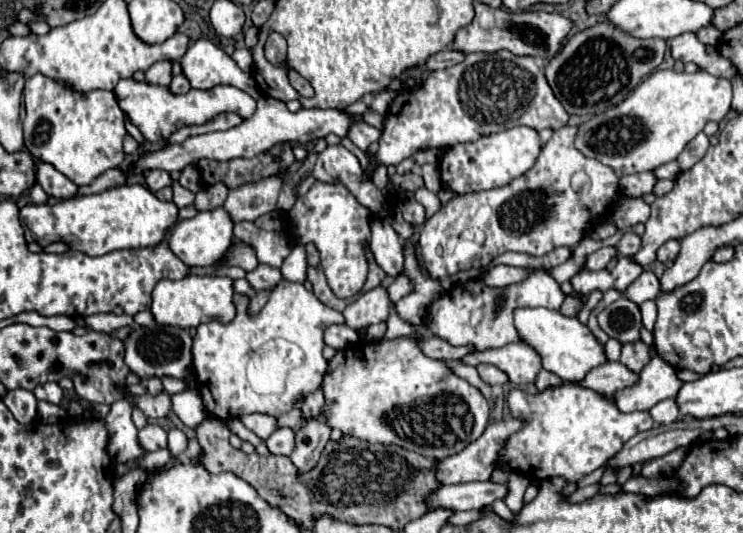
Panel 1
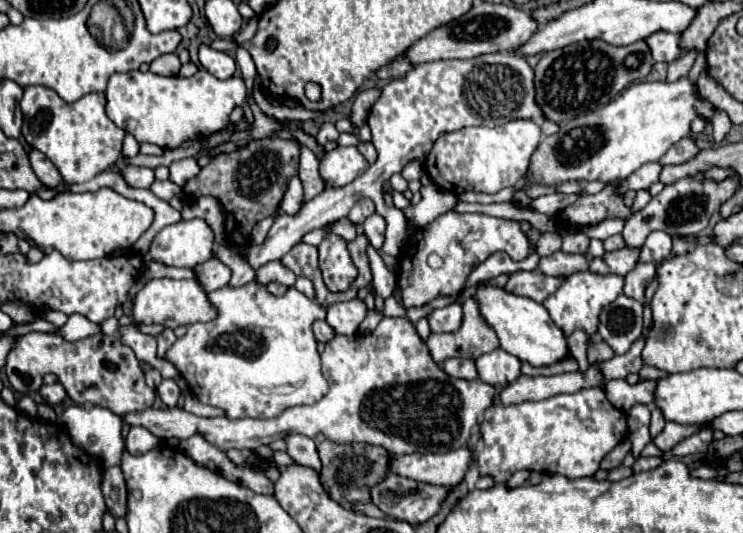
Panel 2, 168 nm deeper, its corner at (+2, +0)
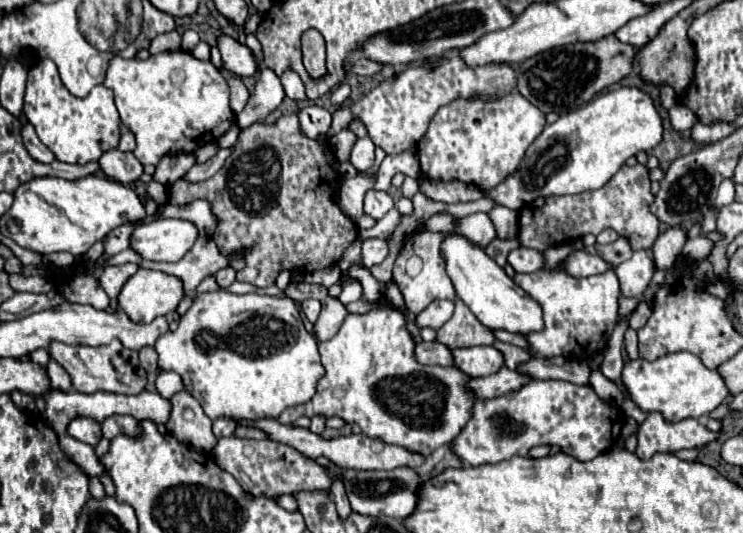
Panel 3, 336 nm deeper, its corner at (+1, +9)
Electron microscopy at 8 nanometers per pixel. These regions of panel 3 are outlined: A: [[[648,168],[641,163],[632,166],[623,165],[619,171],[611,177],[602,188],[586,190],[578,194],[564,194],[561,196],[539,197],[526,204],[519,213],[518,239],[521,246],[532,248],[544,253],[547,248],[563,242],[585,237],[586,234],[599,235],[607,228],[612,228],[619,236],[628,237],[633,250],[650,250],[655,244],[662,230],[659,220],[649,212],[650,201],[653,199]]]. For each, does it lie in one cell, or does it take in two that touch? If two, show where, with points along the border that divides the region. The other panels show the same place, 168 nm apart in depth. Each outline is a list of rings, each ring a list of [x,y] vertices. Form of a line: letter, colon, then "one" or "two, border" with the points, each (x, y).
A: one

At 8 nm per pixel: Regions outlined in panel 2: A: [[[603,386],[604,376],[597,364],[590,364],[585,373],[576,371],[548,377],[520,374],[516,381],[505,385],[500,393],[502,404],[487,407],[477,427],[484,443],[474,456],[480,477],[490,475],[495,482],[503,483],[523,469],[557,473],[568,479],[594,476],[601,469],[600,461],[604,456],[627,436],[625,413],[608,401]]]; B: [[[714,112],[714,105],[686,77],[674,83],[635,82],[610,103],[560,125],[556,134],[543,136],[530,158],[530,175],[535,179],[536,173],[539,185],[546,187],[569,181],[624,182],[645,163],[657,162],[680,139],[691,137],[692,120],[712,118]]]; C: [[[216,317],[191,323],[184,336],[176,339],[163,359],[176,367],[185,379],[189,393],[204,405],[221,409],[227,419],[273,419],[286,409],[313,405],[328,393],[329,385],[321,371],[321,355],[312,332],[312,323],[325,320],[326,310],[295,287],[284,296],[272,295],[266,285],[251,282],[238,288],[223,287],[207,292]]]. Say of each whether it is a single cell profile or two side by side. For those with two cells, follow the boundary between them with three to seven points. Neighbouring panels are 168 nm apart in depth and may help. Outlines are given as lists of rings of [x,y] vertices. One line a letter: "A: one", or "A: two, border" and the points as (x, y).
A: two, border (602, 386), (581, 388), (576, 392), (562, 392), (541, 400), (528, 400), (501, 405)
B: one
C: one

